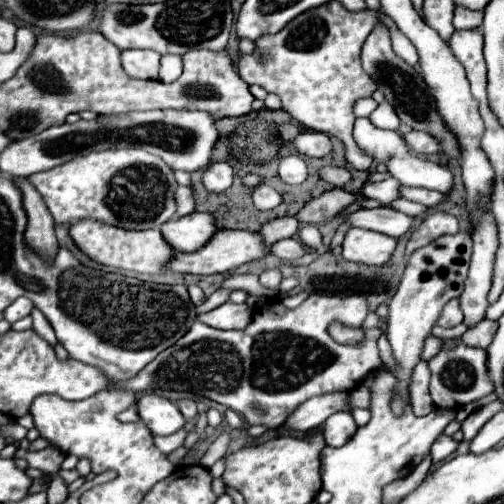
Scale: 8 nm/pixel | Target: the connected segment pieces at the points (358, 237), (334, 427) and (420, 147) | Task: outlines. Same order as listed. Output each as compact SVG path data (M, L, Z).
M350 228L342 242L342 258L350 262L380 266L390 260L396 248L396 238L370 232L362 228Z
M338 412L332 414L324 424L322 424L324 432L326 432L326 444L328 446L344 446L348 442L348 438L352 438L358 430L354 418L350 412Z
M412 130L412 132L404 134L404 140L416 154L436 154L436 152L440 152L438 142L426 132L414 132Z

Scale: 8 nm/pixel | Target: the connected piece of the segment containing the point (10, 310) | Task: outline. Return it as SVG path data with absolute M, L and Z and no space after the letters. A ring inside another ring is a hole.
M18 298L16 302L12 302L12 304L4 310L4 318L6 318L10 324L14 324L16 320L28 316L32 308L34 308L34 304L32 304L28 298Z

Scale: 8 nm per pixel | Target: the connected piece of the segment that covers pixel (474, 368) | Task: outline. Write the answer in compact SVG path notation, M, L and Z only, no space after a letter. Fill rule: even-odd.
M462 338L444 340L440 352L432 360L428 360L428 368L432 372L430 396L438 408L462 408L494 390L486 374L486 352L482 348L464 344Z

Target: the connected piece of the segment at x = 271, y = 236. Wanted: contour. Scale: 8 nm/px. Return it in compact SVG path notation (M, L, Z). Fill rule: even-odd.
M284 216L284 218L274 218L270 222L264 224L264 228L260 230L262 240L266 242L266 246L272 246L274 242L282 240L282 238L292 238L298 234L300 222L292 216Z

